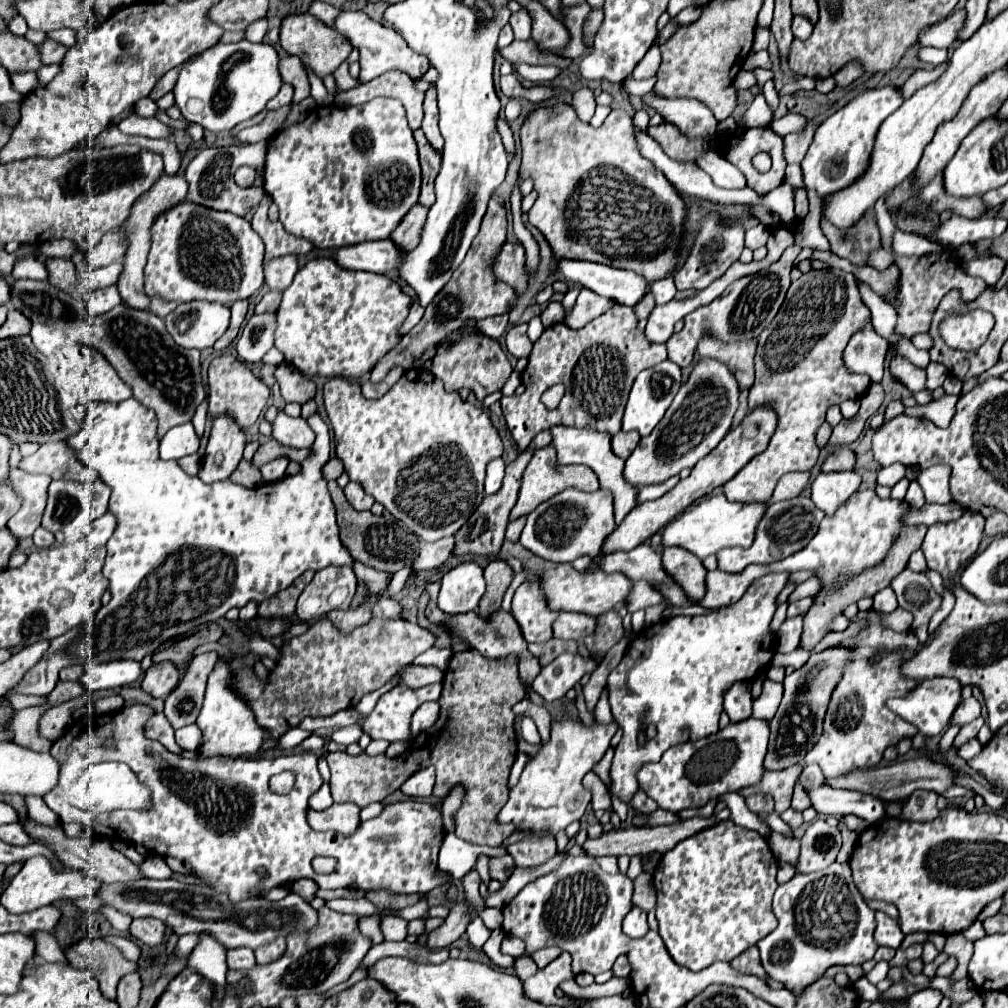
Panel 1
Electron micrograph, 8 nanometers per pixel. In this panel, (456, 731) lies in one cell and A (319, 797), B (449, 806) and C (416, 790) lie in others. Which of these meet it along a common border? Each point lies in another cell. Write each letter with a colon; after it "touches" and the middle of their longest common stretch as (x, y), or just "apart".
A: touches (330, 792)
B: touches (460, 804)
C: touches (419, 771)

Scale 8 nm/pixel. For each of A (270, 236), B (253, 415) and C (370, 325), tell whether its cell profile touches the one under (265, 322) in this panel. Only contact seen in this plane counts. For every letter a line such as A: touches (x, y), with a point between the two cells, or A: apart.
A: apart
B: touches (243, 361)
C: touches (275, 328)

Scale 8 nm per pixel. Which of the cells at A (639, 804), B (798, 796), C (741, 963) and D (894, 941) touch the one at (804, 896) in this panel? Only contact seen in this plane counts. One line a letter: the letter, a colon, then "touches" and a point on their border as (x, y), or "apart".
A: apart
B: apart
C: touches (760, 961)
D: touches (875, 929)

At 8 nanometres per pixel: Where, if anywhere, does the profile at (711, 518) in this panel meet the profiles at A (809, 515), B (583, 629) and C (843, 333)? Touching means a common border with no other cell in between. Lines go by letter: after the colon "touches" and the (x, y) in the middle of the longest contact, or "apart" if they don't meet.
A: touches (752, 540)
B: apart
C: touches (740, 501)

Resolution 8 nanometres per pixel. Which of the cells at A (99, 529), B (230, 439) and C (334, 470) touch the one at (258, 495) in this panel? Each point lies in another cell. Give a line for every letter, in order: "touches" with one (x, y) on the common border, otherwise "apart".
A: touches (116, 524)
B: touches (212, 482)
C: touches (322, 472)

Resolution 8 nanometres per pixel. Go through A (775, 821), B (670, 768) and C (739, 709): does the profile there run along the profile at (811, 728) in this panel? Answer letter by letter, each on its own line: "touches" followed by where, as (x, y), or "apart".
A: apart
B: touches (767, 746)
C: apart

